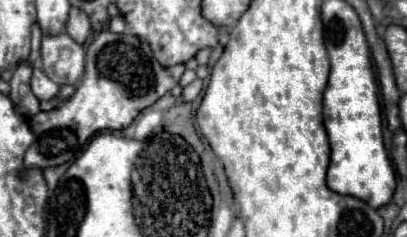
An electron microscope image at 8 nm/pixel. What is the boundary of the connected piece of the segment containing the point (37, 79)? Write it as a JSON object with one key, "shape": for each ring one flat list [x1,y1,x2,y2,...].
{"shape":[[34,68,32,78,30,78,32,92,38,100,52,100,58,94,58,84,52,82,40,68]]}

